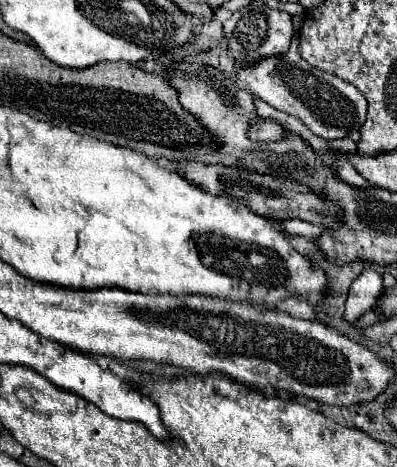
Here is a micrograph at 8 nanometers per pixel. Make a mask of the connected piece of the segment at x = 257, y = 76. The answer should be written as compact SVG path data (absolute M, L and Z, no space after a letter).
M297 37L291 41L291 47L285 55L265 57L255 65L241 65L237 69L237 79L241 83L247 83L251 95L303 121L317 137L343 139L349 133L359 131L361 125L365 123L367 113L365 97L353 85L341 81L339 77L333 77L331 73L317 71L313 65L303 61Z

